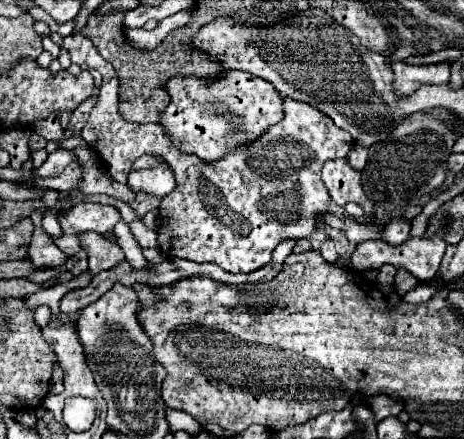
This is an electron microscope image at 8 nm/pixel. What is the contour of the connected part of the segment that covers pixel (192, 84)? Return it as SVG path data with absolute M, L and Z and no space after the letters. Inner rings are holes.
M241 70L225 72L213 84L211 82L207 84L207 80L201 80L195 76L187 76L187 78L177 76L177 78L171 78L167 82L167 88L169 88L167 92L171 96L171 102L165 108L165 112L161 114L161 124L169 130L173 144L181 152L197 154L205 162L213 162L217 158L223 158L227 150L259 138L271 124L277 124L283 118L283 110L281 110L283 98L277 96L277 90L267 80L261 80L257 76L249 76L249 72L241 72Z

